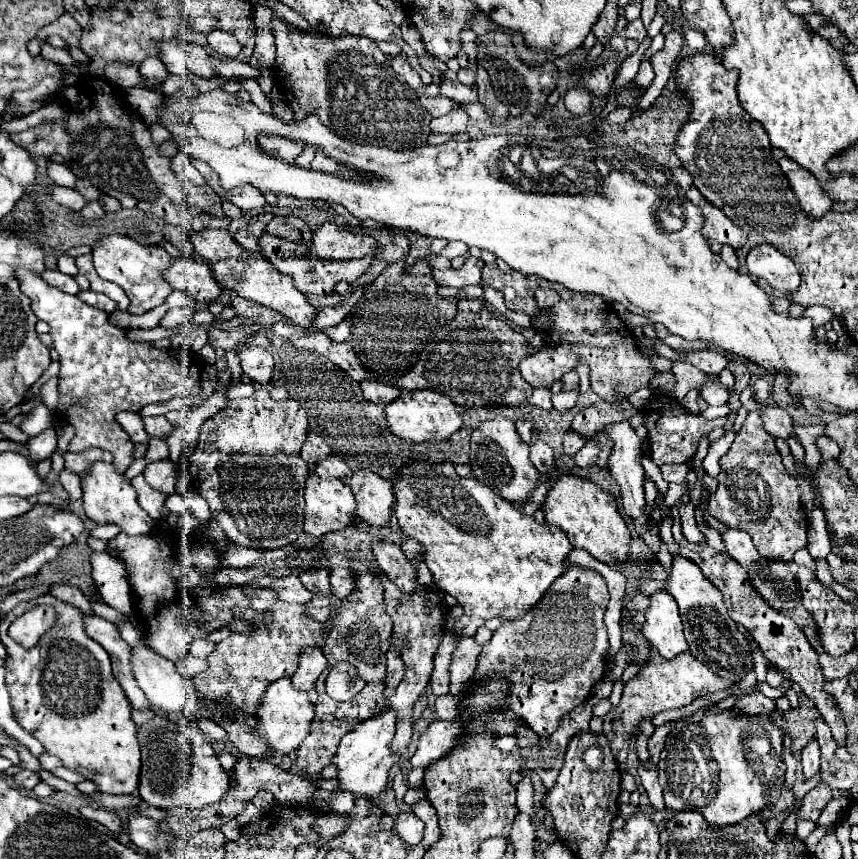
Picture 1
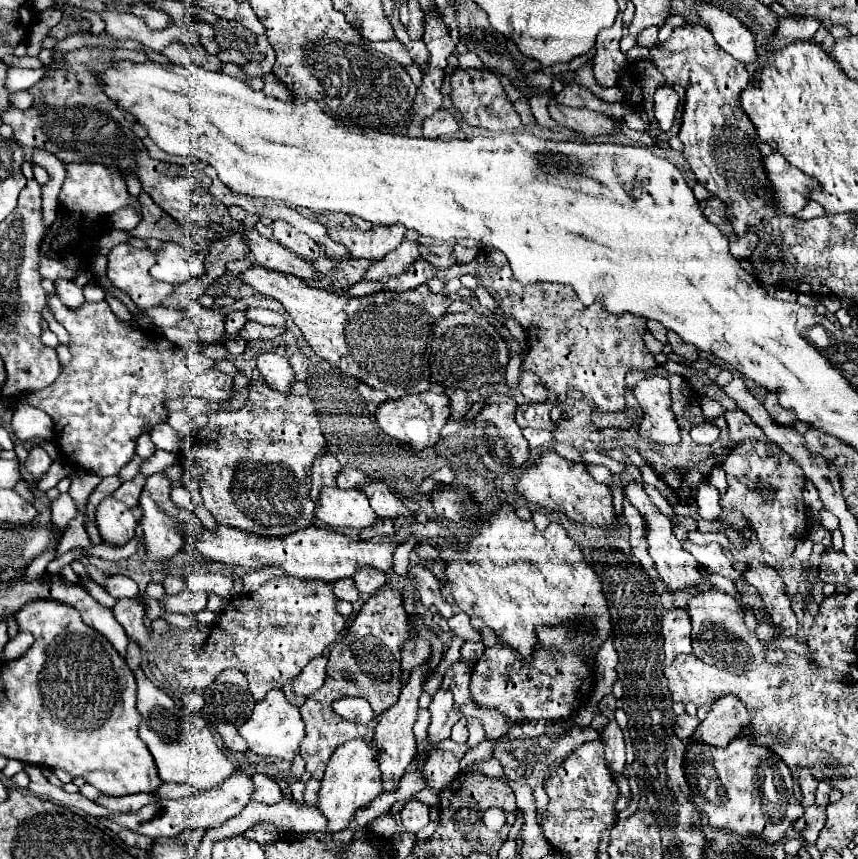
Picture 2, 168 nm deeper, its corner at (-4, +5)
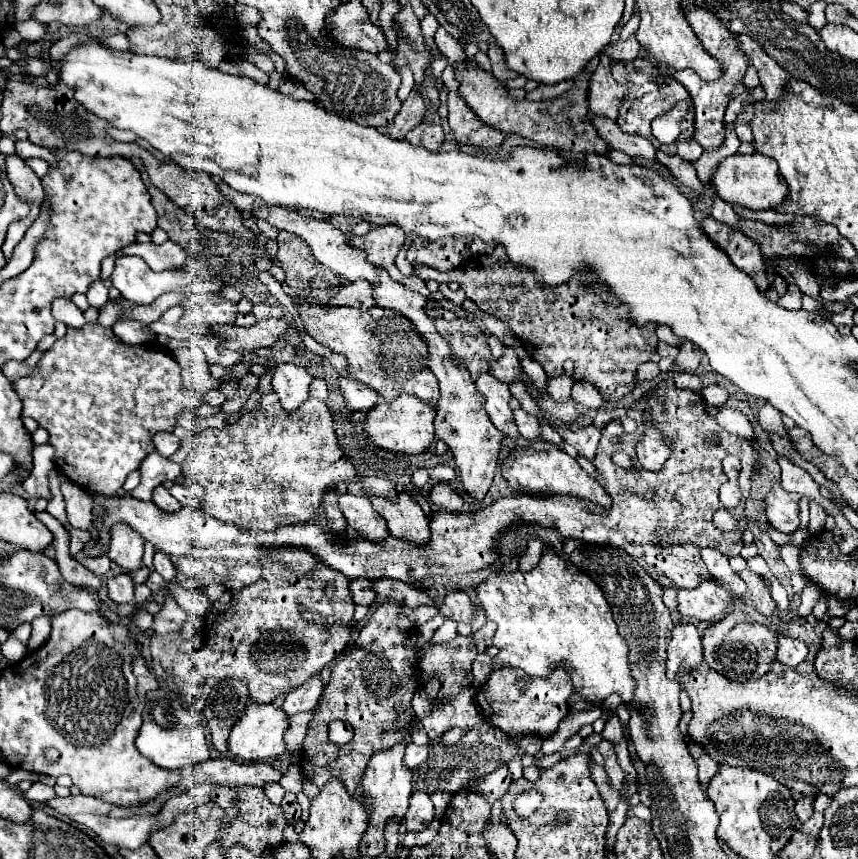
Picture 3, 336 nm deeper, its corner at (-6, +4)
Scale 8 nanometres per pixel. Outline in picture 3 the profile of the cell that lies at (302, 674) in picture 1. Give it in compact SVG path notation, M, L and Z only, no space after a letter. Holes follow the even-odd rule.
M313 675L301 687L293 689L291 693L287 693L285 703L283 703L283 711L287 715L295 715L295 713L303 713L303 711L313 711L313 707L317 705L321 693L323 693L321 675Z

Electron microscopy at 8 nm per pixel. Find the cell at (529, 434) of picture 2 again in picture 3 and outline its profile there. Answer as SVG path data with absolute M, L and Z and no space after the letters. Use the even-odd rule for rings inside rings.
M517 409L513 411L513 417L515 417L515 423L517 423L517 429L521 433L523 439L537 439L541 429L539 429L539 421L537 417L525 413L523 409Z

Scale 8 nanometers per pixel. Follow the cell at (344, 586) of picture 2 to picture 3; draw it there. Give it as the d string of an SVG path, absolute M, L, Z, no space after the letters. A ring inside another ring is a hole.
M367 579L351 581L349 591L357 605L373 605L375 603L375 593L371 591L371 581L367 581Z

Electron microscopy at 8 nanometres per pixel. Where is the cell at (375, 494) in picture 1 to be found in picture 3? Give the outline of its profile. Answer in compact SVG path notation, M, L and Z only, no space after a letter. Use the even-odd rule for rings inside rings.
M399 493L397 499L381 499L379 495L373 495L371 503L387 521L393 537L407 539L417 545L425 545L429 541L429 519L425 517L421 505L417 505L407 493Z

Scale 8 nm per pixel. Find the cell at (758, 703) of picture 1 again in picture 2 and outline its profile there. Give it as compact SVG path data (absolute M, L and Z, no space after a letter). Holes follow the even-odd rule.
M719 698L707 718L691 734L691 742L725 748L747 724L747 708L737 698Z

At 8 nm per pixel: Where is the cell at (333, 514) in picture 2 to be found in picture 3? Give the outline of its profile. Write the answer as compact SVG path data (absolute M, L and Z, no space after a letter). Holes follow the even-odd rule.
M341 493L339 495L339 509L341 509L347 525L357 529L357 533L361 533L365 539L381 541L389 535L385 519L373 509L373 505L367 497Z

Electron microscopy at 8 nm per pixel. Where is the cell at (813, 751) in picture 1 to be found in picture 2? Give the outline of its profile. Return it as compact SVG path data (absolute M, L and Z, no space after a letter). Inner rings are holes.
M801 770L799 772L799 788L801 788L801 806L807 808L815 802L815 790L817 790L817 780L811 776L811 770Z

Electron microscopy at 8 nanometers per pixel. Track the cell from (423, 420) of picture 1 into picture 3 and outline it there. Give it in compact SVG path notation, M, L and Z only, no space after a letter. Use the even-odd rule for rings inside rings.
M399 395L395 401L387 403L381 401L377 403L369 413L367 413L367 421L365 421L365 431L371 437L373 445L381 447L381 449L389 449L389 451L397 451L397 453L407 453L407 455L415 455L415 453L423 453L431 447L431 443L435 441L435 407L427 405L423 401L419 401L413 395Z

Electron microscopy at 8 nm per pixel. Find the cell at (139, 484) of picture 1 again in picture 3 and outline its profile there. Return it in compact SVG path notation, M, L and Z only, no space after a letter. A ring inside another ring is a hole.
M155 549L155 555L153 555L153 565L155 565L155 571L165 579L165 581L171 581L177 573L173 561L169 555L161 555L161 551Z

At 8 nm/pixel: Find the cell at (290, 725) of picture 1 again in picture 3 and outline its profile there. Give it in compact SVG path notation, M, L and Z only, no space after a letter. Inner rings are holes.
M249 703L245 715L241 717L241 721L231 729L229 735L229 753L249 761L249 763L259 763L265 759L277 759L281 755L287 755L293 759L293 755L287 751L285 739L283 735L289 729L289 717L285 715L283 709L277 709L275 705L257 705L257 703Z

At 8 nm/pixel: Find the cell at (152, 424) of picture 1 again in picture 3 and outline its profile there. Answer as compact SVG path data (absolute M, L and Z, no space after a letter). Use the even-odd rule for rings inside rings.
M165 431L157 433L157 435L153 437L153 443L155 443L155 449L157 449L161 455L173 455L173 453L181 447L181 439L179 439L177 435L165 433Z

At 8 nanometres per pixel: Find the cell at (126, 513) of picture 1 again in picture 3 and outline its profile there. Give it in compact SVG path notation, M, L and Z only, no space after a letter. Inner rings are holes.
M117 523L111 533L111 543L109 543L109 559L123 567L125 571L137 571L141 567L141 557L143 557L143 539L133 533L131 527L125 527L125 523Z

